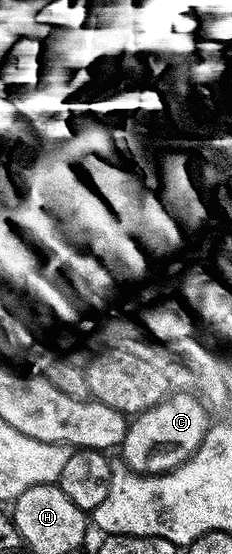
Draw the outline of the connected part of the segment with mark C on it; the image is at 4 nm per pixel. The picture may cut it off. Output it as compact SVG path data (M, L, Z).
M171 391L166 399L139 412L129 421L120 445L120 459L142 476L162 476L179 468L185 460L192 458L192 454L196 454L211 423L211 415L195 396L187 392Z

